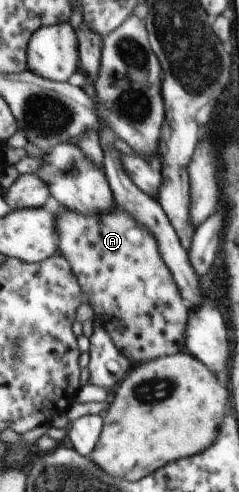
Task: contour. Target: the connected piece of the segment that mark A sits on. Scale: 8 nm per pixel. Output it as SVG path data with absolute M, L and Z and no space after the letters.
M117 204L113 212L106 215L80 215L66 210L55 214L55 222L58 254L70 263L70 269L83 289L84 300L86 296L89 298L94 312L93 319L101 321L114 347L127 360L132 358L134 364L183 352L189 307L185 304L170 269L163 262L151 230L132 219Z

